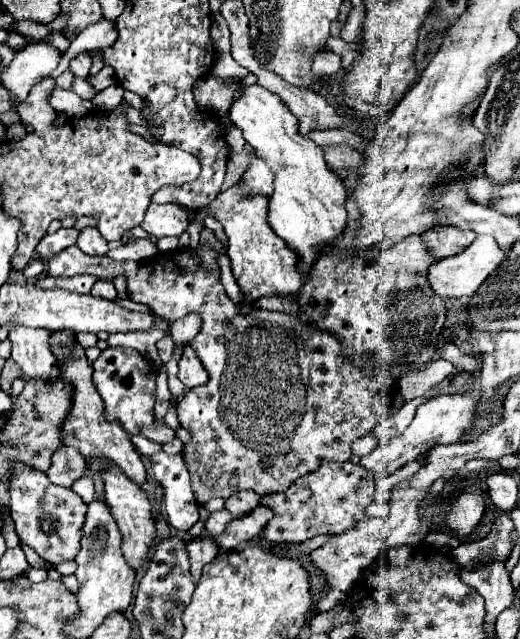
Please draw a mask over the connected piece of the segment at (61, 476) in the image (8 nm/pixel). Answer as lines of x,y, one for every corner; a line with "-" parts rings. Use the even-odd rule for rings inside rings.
64,446
52,456
52,466
48,470
48,478
56,486
70,488
78,478
82,478
86,472
86,460
84,456
70,446

